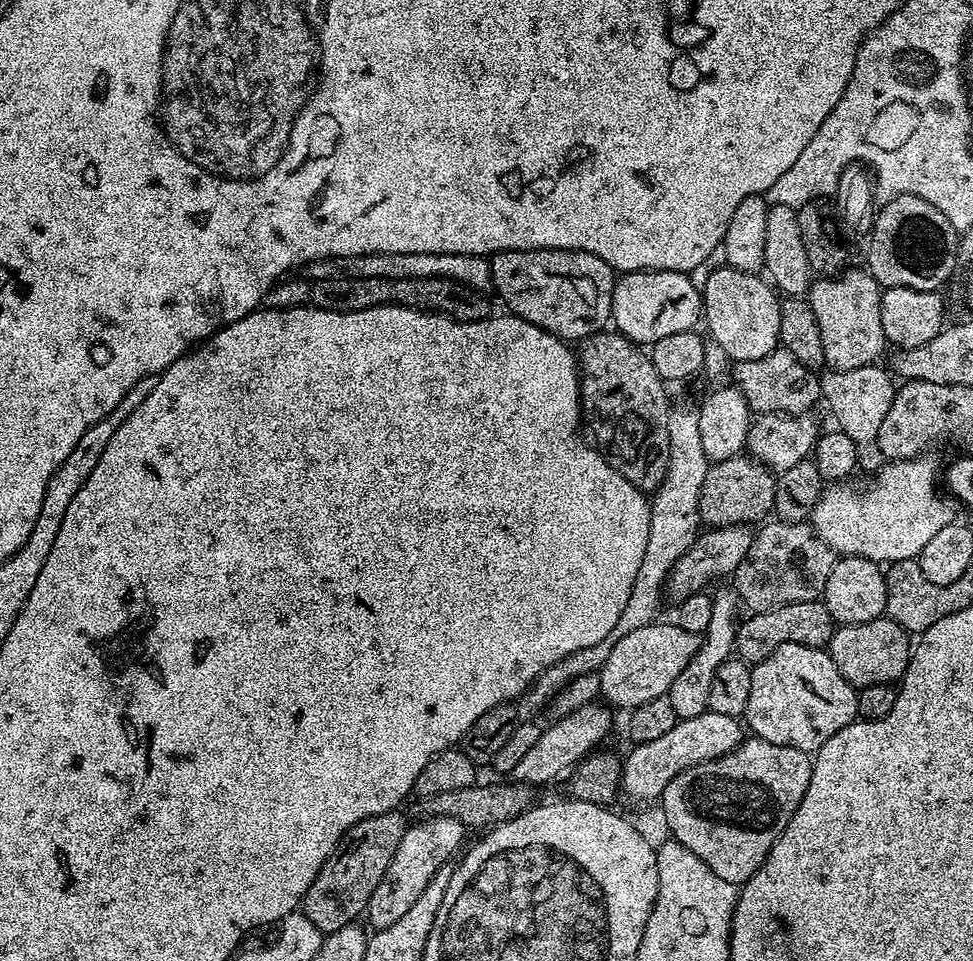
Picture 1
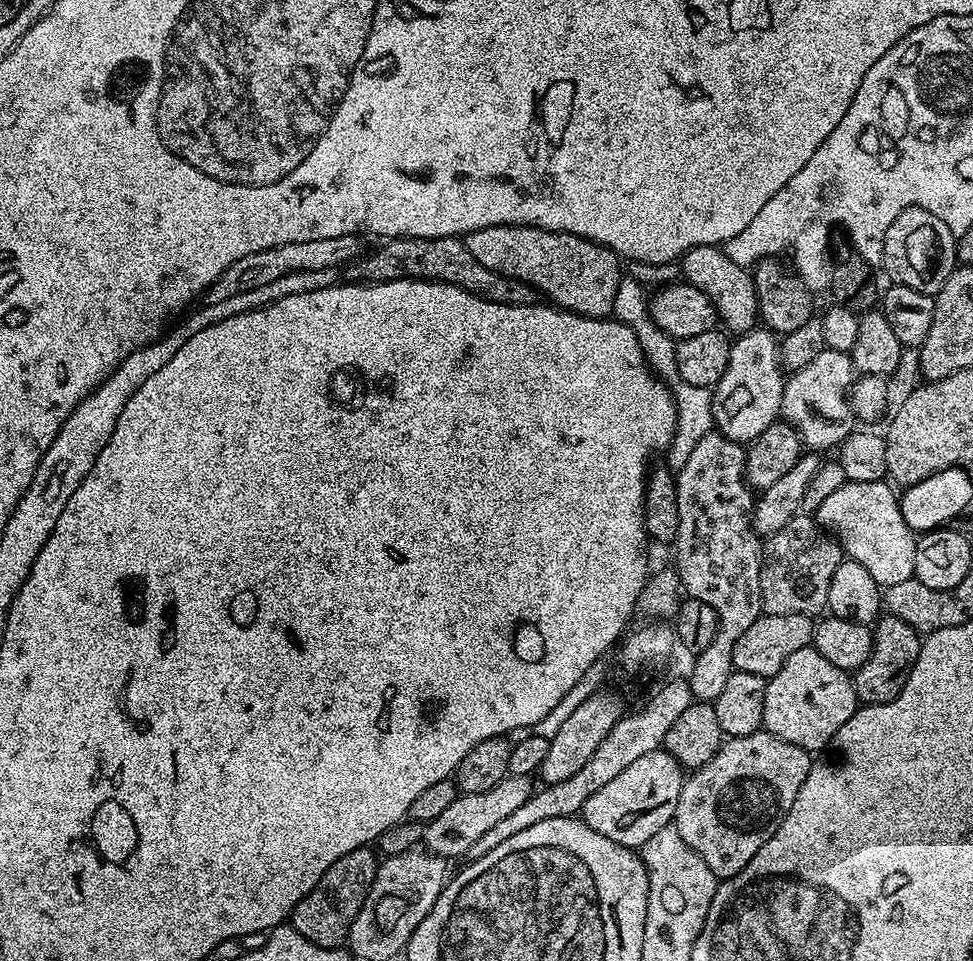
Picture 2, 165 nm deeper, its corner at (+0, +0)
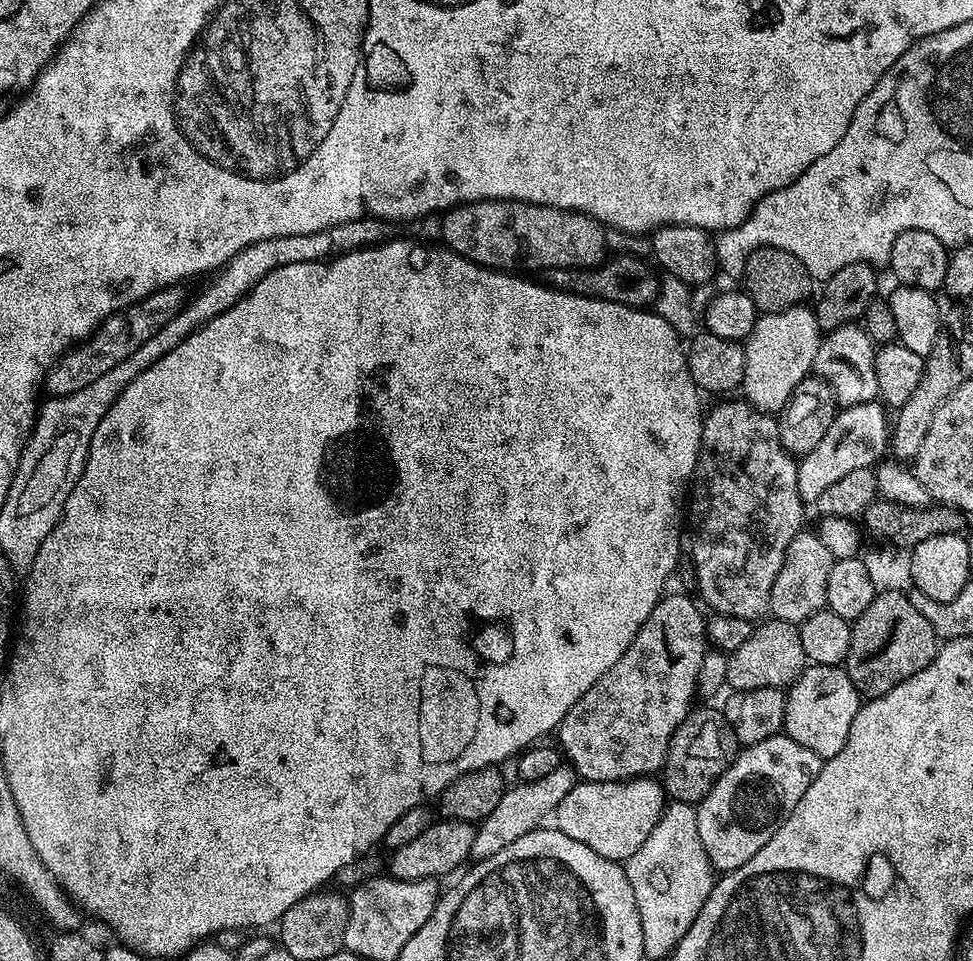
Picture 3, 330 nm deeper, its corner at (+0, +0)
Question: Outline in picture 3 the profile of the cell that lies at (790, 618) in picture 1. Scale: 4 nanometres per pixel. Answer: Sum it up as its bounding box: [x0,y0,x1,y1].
[726,618,809,692]

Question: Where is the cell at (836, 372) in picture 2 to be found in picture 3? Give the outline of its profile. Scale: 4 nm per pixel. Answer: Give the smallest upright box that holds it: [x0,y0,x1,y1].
[812,322,879,405]

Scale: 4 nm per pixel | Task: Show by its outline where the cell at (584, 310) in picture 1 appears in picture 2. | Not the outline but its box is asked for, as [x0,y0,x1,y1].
[463,224,622,320]

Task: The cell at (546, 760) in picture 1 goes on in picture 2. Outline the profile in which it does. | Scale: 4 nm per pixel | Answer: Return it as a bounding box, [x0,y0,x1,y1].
[423,776,534,858]

